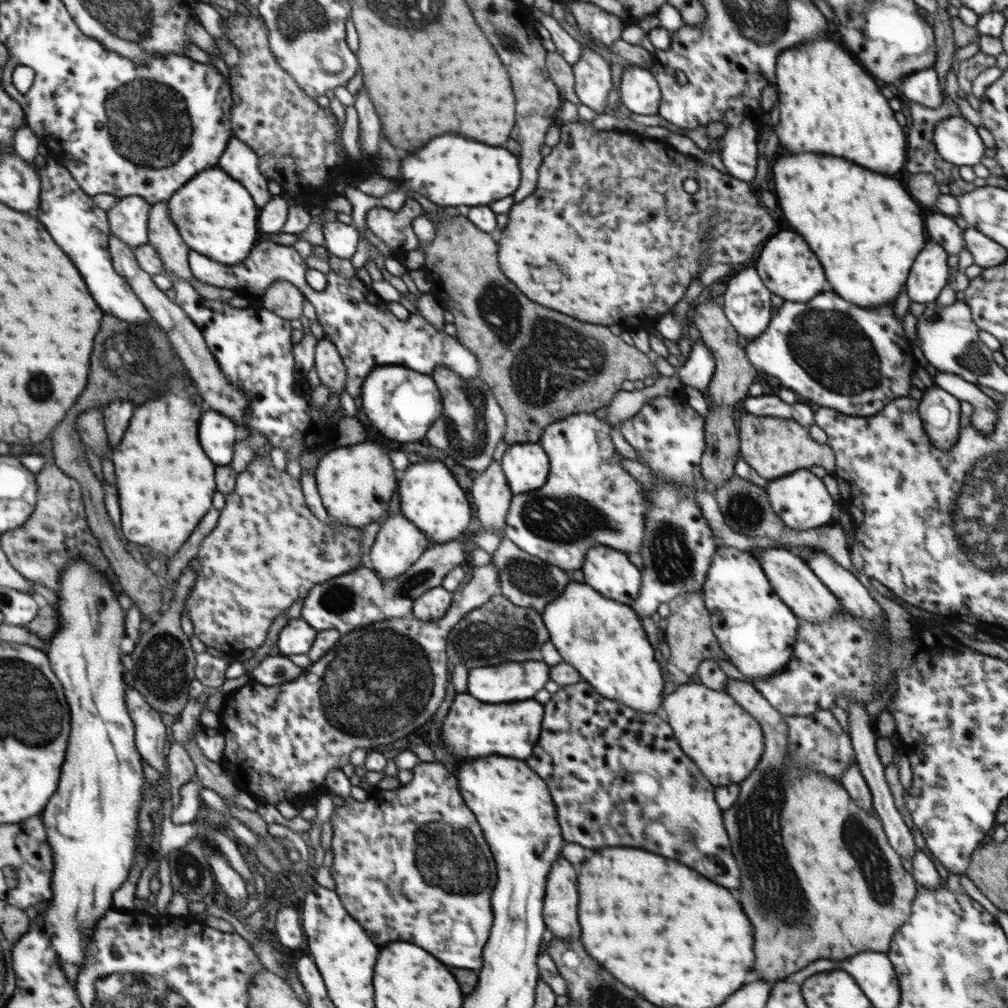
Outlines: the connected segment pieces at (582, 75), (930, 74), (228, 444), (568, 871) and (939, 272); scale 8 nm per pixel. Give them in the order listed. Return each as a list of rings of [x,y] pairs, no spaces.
[[[584,46],[582,55],[576,64],[573,64],[573,73],[575,76],[575,91],[582,105],[589,106],[598,114],[604,113],[608,109],[608,92],[613,88],[612,76],[610,75],[610,65],[598,52]]]
[[[933,68],[905,76],[895,91],[907,102],[919,102],[930,108],[938,108],[945,100],[938,73]]]
[[[206,410],[206,414],[202,414],[202,446],[206,446],[206,454],[210,454],[218,466],[226,466],[232,460],[234,444],[236,424],[233,420],[215,410]]]
[[[562,854],[552,864],[546,878],[543,918],[546,929],[556,938],[572,941],[580,938],[578,926],[578,865],[573,865]]]
[[[926,242],[910,270],[906,294],[914,302],[934,304],[948,283],[947,252],[938,243]]]

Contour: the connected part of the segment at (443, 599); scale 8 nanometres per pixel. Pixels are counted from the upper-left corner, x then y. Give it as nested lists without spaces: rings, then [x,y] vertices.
[[[437,586],[421,594],[413,604],[413,616],[422,622],[440,620],[450,608],[453,593]]]

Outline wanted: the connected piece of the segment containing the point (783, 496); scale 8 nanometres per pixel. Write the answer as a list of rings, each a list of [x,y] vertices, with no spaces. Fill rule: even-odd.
[[[809,469],[795,470],[778,480],[769,481],[764,488],[773,511],[778,514],[787,528],[796,532],[822,528],[831,522],[836,513],[836,502],[828,493],[826,485]]]

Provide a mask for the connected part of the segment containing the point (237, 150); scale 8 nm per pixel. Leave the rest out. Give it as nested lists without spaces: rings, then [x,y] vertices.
[[[232,136],[229,146],[221,156],[220,165],[233,178],[242,184],[253,195],[253,201],[261,209],[274,197],[268,191],[268,180],[259,169],[258,155],[237,136]]]

